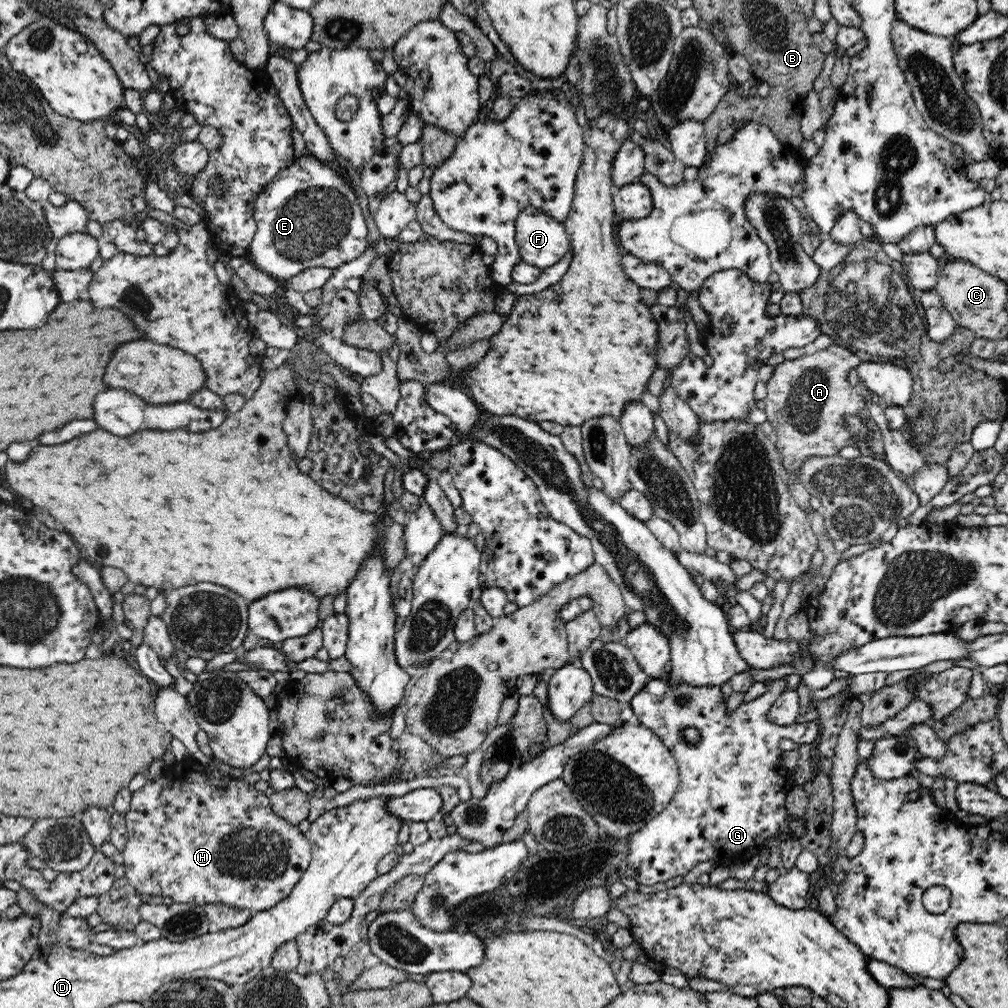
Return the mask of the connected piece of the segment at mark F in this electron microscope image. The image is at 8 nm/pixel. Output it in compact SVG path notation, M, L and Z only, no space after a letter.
M535 207L524 208L518 213L515 242L521 260L539 269L554 266L571 250L563 224Z

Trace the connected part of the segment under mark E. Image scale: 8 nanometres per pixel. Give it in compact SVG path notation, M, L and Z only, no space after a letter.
M309 150L294 158L282 168L272 182L262 189L252 202L253 220L257 225L256 235L251 242L249 254L254 256L253 264L276 280L289 280L306 268L338 268L361 256L368 243L368 228L358 196L347 179L331 164L316 158Z

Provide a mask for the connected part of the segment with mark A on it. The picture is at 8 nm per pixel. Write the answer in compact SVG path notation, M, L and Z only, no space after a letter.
M832 344L825 350L804 355L796 360L785 360L772 370L766 381L767 395L764 411L767 421L773 426L776 448L781 454L783 466L792 474L804 458L812 456L834 456L844 446L852 445L850 431L844 427L844 416L859 416L869 428L869 445L874 452L882 454L882 433L872 419L868 419L864 397L858 395L848 383L848 372L861 364L852 351Z

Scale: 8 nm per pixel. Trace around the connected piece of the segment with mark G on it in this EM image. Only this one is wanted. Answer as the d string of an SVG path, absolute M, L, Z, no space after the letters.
M671 667L664 670L664 674L656 676L656 678L648 678L648 682L644 684L642 688L631 700L630 705L636 719L635 723L644 726L652 730L666 745L669 752L674 757L674 761L677 762L678 769L680 770L680 784L672 800L668 803L668 806L657 814L650 822L638 832L634 833L630 837L629 843L629 853L627 856L627 863L630 868L636 870L637 875L635 880L637 883L644 884L644 886L652 886L660 882L666 882L666 880L671 880L675 878L682 878L686 872L690 872L696 864L699 862L704 862L704 860L714 860L716 865L728 865L734 864L735 861L740 861L742 859L750 859L752 856L756 856L764 848L764 844L767 840L780 834L780 836L788 837L792 835L793 837L799 837L804 835L804 826L801 819L792 818L792 821L786 819L788 818L788 812L784 809L784 798L786 794L792 788L792 783L788 776L788 770L783 766L781 762L781 753L783 750L780 749L779 744L783 739L791 739L798 744L814 744L817 737L819 736L819 724L817 722L802 724L798 728L788 727L788 726L778 726L770 720L768 720L768 712L772 707L772 704L780 697L780 694L787 688L786 682L782 679L776 679L771 681L770 689L766 694L752 700L752 702L743 702L736 710L729 710L727 706L728 698L723 697L720 684L704 684L704 686L690 686L687 682L678 682L678 684L673 684L669 681L669 672Z

